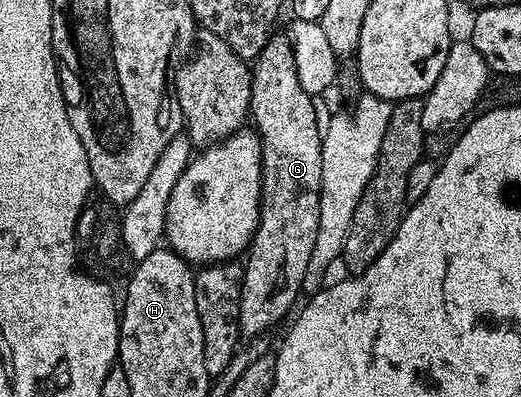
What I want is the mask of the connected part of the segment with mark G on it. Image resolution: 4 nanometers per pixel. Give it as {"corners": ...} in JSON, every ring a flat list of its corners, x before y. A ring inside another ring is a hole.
{"corners":[[272,35,267,41,265,50,253,62,251,68,251,110,250,115,253,117,254,131,259,137,259,143,263,146,263,200,259,204,259,225,255,231,255,237,251,239,251,246,245,253,245,263,243,264,243,285,237,290,237,329,240,337,259,338,270,330,274,324,282,322,287,311,291,307,296,307,295,299,301,296,303,292,303,279,309,270,309,258,313,258,313,246,317,246,317,226,321,218,321,146,323,145,323,133,321,131,321,120,319,124,319,112,315,109,316,101,297,82,297,62,293,58,291,41,286,35]]}

